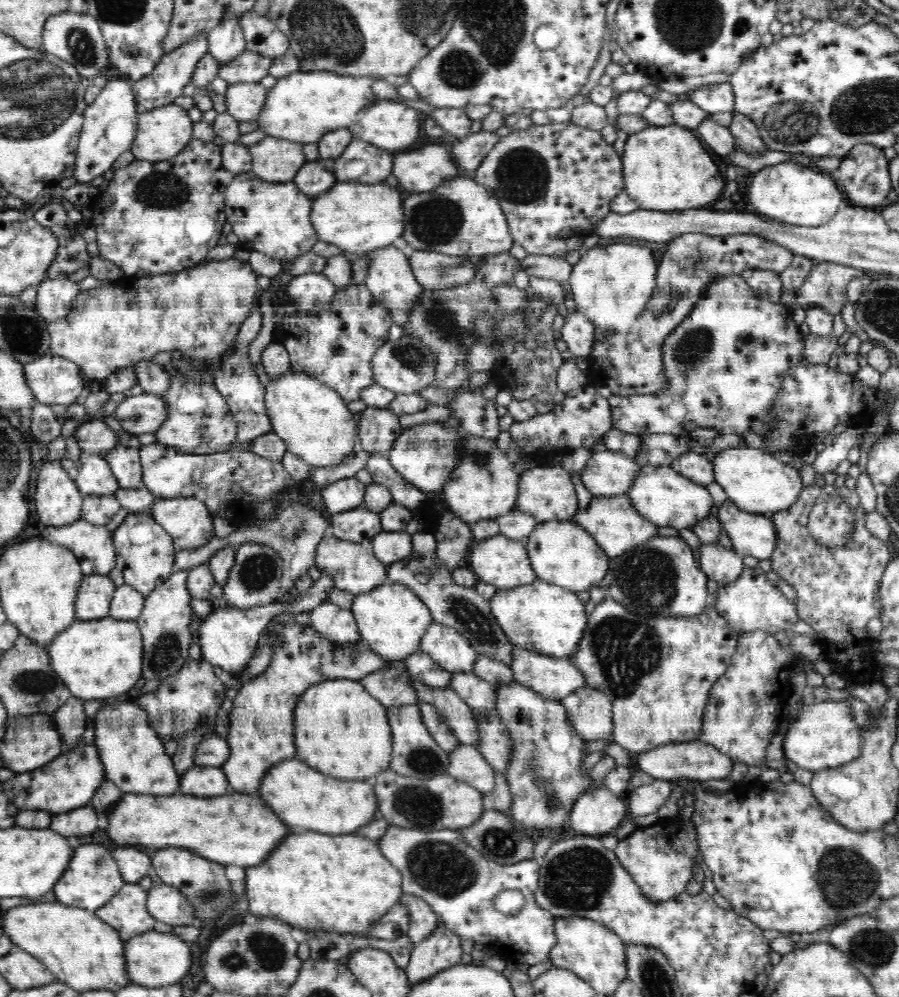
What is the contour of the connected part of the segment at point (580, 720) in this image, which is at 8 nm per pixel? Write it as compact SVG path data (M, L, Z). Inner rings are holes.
M582 686L576 692L564 696L561 703L567 712L570 726L582 740L613 741L612 700L608 695Z

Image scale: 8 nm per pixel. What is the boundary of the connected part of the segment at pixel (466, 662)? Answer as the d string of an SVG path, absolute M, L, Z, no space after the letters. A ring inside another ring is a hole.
M434 622L421 640L420 651L425 655L431 656L435 662L450 673L470 673L474 669L478 652L474 650L472 644L464 638L456 629Z

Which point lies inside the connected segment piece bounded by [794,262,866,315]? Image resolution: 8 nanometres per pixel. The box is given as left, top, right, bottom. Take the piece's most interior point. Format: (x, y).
(826, 285)

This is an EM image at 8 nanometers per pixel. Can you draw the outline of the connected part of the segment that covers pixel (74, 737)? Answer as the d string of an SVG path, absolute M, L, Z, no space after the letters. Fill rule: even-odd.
M71 696L67 703L53 714L55 727L63 737L62 752L64 753L68 752L73 744L78 744L88 726L84 702L82 698Z

